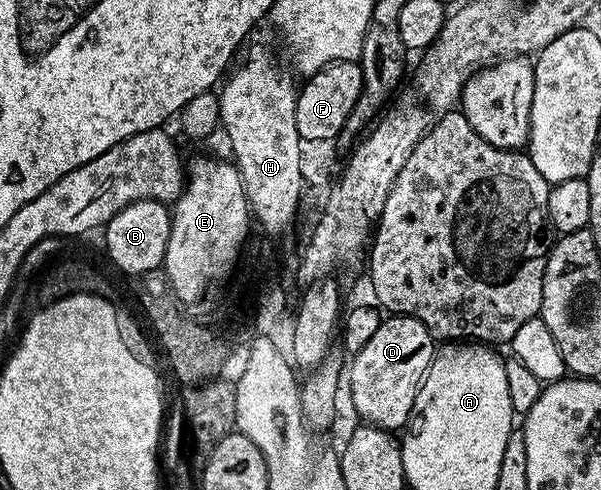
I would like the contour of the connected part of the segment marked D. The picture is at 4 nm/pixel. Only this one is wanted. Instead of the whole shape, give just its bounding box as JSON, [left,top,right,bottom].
[347,315,435,430]

